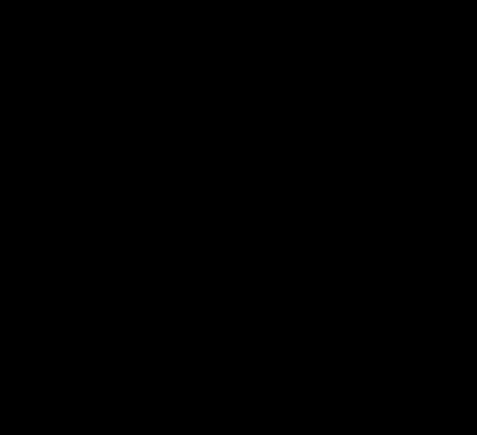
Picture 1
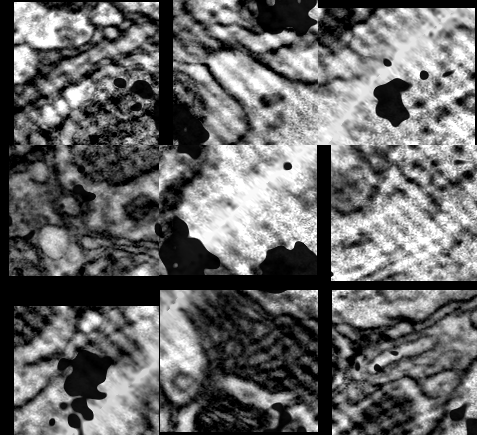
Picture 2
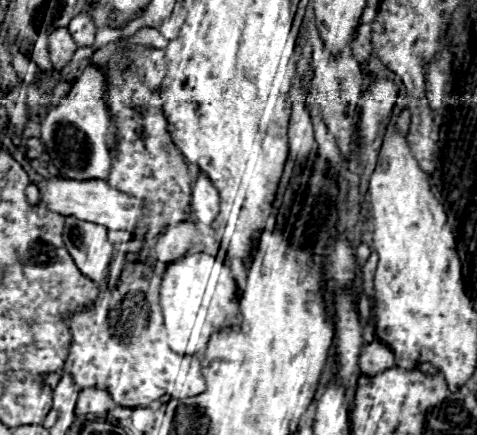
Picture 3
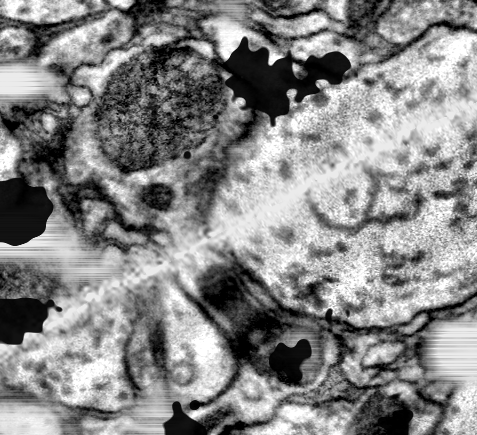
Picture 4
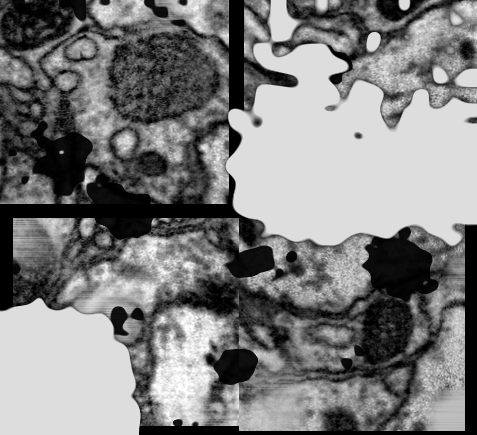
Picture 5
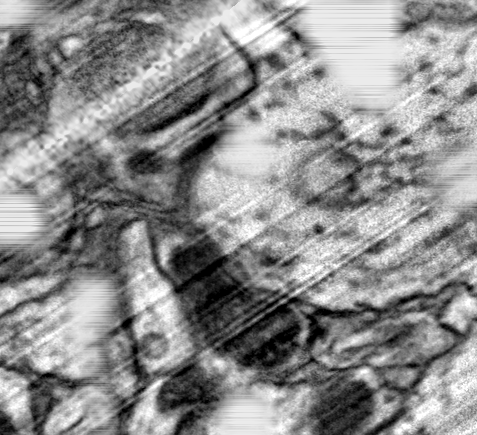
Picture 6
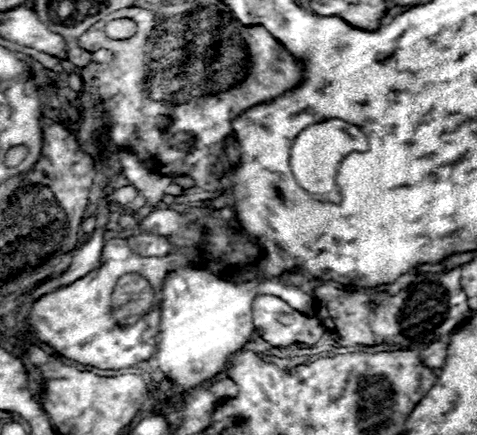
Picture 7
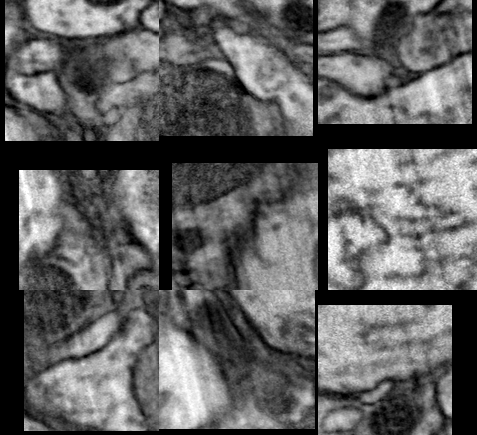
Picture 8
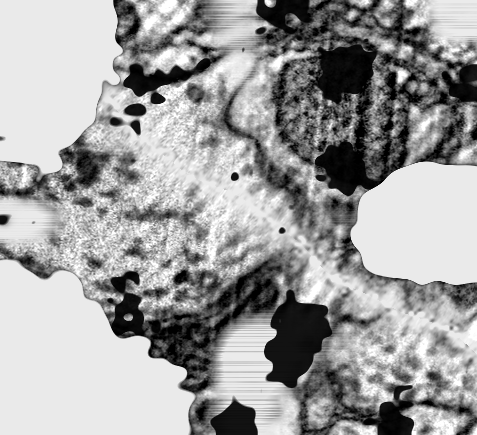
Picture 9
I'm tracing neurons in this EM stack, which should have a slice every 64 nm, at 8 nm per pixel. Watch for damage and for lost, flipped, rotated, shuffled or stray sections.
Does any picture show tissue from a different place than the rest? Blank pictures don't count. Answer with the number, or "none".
3

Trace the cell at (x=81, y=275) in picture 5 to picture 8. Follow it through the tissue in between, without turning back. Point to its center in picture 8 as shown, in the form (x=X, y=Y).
(x=96, y=337)

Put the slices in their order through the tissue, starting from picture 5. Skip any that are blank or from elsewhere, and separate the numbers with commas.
5, 7, 8, 4, 6, 2, 9

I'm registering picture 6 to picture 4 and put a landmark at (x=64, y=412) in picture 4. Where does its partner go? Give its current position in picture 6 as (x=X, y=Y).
(x=31, y=376)

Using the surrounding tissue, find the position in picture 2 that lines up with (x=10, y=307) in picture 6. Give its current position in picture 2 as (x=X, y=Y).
(x=34, y=393)

